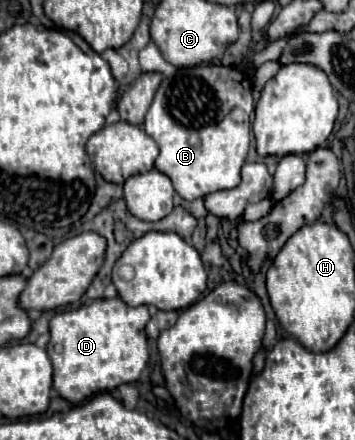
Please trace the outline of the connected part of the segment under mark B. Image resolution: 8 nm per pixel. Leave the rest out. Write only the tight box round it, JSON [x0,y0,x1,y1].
[145,64,251,198]

